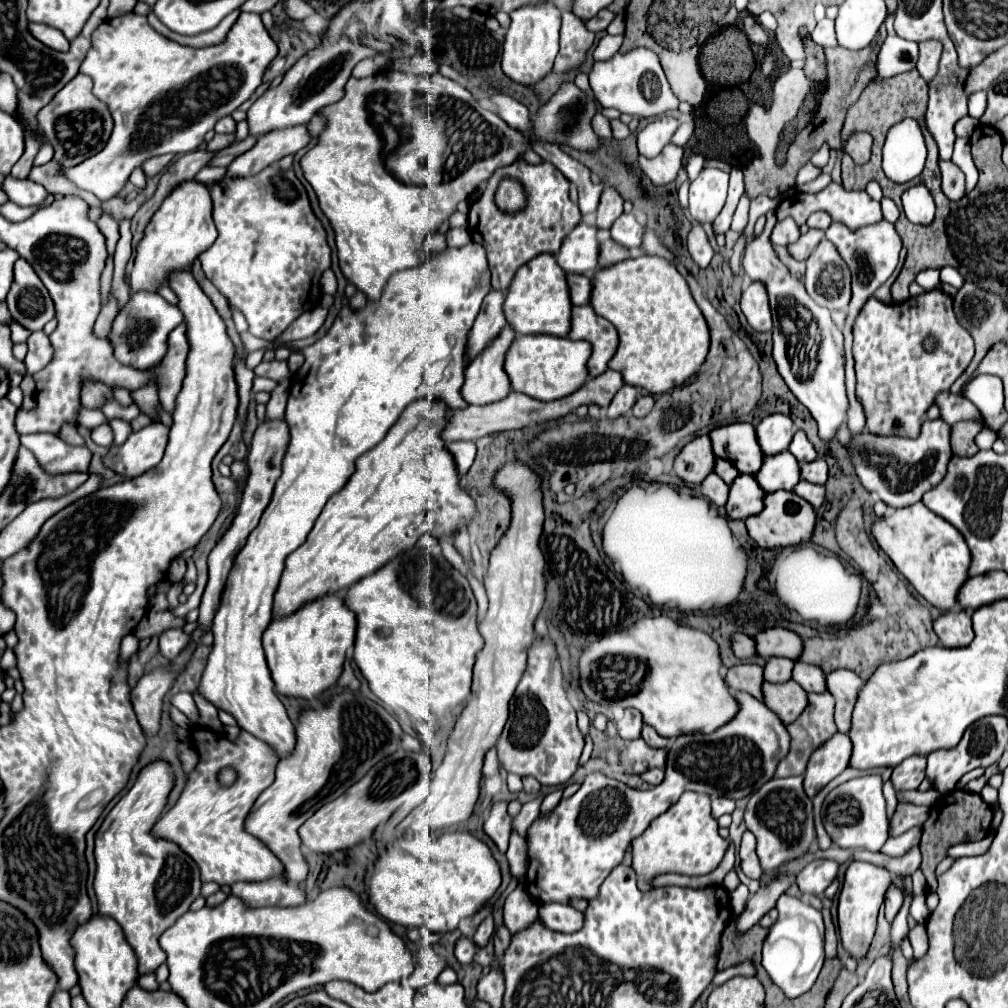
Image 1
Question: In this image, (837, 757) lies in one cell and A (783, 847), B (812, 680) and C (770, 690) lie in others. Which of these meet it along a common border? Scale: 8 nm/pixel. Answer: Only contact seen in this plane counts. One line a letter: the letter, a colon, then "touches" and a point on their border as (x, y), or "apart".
A: touches (804, 789)
B: apart
C: apart

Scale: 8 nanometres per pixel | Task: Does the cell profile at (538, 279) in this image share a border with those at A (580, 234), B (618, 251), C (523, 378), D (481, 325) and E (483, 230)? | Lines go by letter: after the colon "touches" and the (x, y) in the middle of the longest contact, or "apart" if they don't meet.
A: touches (560, 265)
B: apart
C: touches (543, 334)
D: touches (503, 307)
E: touches (527, 262)

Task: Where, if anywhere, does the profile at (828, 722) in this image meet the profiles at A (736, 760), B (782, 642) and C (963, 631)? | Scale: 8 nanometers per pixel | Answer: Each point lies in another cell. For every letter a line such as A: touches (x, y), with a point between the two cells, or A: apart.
A: touches (788, 750)
B: apart
C: apart

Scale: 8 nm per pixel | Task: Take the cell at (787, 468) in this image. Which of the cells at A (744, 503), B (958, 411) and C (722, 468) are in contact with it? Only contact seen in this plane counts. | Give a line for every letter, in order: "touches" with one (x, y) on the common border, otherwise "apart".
A: touches (759, 484)
B: apart
C: apart

